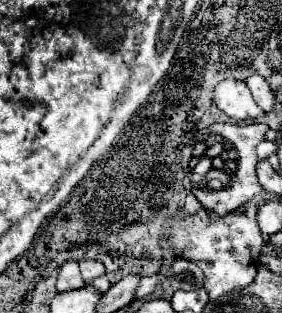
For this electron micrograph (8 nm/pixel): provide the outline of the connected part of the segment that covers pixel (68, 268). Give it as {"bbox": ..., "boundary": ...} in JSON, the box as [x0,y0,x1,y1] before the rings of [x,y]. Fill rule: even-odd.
{"bbox":[58,261,84,291],"boundary":[[[66,261],[62,267],[60,267],[60,273],[58,273],[58,291],[64,291],[64,289],[80,289],[84,285],[84,279],[80,275],[80,269],[78,269],[78,263],[76,261]]]}

